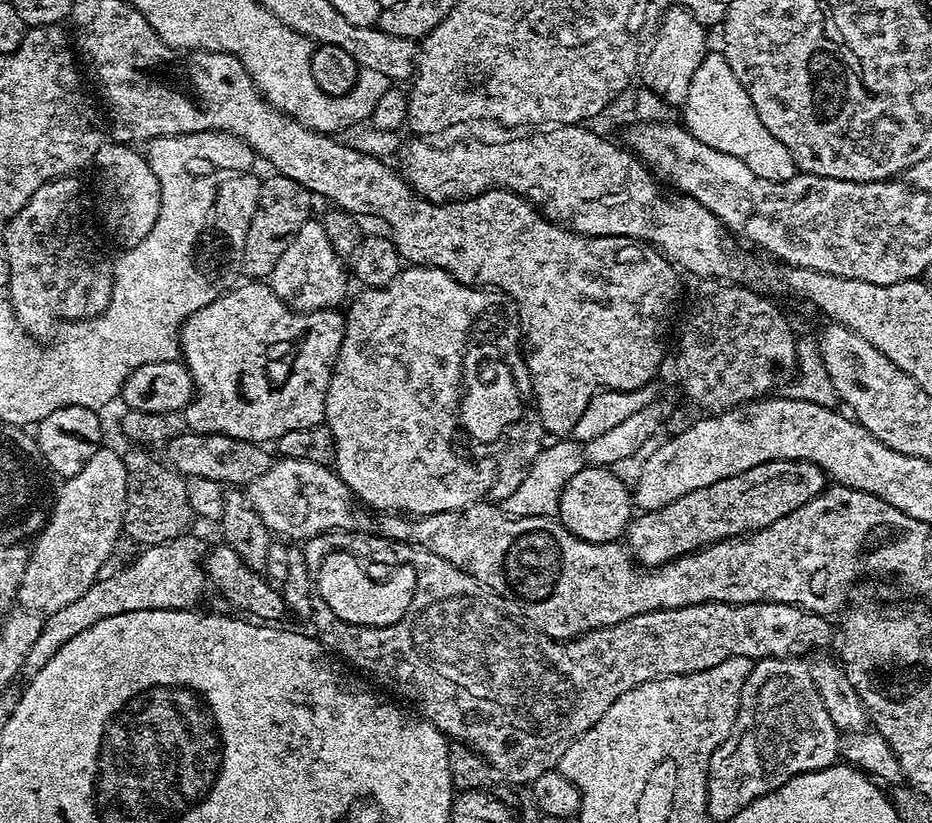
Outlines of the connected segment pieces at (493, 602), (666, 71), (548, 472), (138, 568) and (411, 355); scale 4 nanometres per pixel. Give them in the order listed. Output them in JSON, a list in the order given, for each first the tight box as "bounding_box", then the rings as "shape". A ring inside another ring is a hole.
[{"bounding_box":[310,562,834,786],"shape":[[[434,562],[429,565],[429,569],[429,571],[422,569],[415,573],[416,589],[414,590],[413,601],[410,602],[409,609],[405,611],[405,616],[400,621],[381,628],[351,625],[350,622],[344,622],[341,618],[336,617],[329,606],[320,602],[313,607],[310,617],[311,623],[316,623],[315,635],[329,653],[335,654],[337,657],[345,656],[349,660],[347,663],[353,669],[361,668],[361,670],[356,670],[361,673],[369,672],[378,683],[385,684],[390,691],[397,692],[400,696],[405,696],[413,704],[411,707],[423,719],[430,721],[439,732],[444,733],[453,741],[467,744],[473,752],[485,756],[488,759],[488,765],[492,767],[492,771],[499,774],[512,786],[517,786],[516,784],[531,785],[532,780],[538,778],[538,774],[553,771],[559,765],[562,754],[566,754],[569,746],[579,736],[586,734],[586,730],[590,730],[594,726],[594,722],[598,722],[598,718],[602,718],[602,714],[606,714],[606,710],[610,710],[610,706],[614,706],[614,702],[622,693],[634,686],[645,684],[651,680],[660,680],[663,676],[685,676],[691,672],[701,672],[710,666],[718,666],[718,662],[726,662],[730,658],[746,658],[753,662],[800,658],[803,657],[803,652],[808,652],[811,648],[822,647],[831,636],[832,639],[834,636],[834,628],[832,632],[831,626],[824,621],[827,619],[821,613],[808,612],[806,609],[793,604],[691,604],[681,608],[659,608],[656,612],[638,614],[634,618],[623,620],[609,628],[599,628],[593,632],[587,632],[585,636],[578,636],[574,640],[551,640],[549,636],[544,636],[535,630],[529,630],[519,619],[513,618],[511,620],[508,617],[510,615],[509,609],[502,606],[500,597],[495,596],[485,584],[479,584],[463,568],[439,566]]]},{"bounding_box":[638,7,710,106],"shape":[[[669,7],[660,20],[638,72],[639,79],[644,79],[641,80],[643,87],[658,94],[658,98],[662,98],[669,106],[683,106],[690,90],[690,78],[694,78],[694,70],[698,70],[702,58],[710,51],[708,36],[704,32],[707,32],[705,25],[699,24],[687,8]]]},{"bounding_box":[502,386,658,517],"shape":[[[649,386],[630,390],[629,392],[597,392],[594,398],[582,410],[582,418],[574,422],[570,438],[562,438],[548,445],[539,452],[538,458],[534,460],[534,465],[530,468],[526,479],[502,502],[502,507],[509,516],[550,516],[555,517],[560,508],[560,496],[565,488],[565,482],[569,481],[582,467],[584,467],[583,447],[577,446],[571,441],[573,438],[579,442],[587,442],[597,437],[601,437],[608,430],[613,430],[614,426],[621,425],[630,414],[635,414],[647,406],[648,403],[657,399],[658,393],[655,387]]]},{"bounding_box":[24,534,206,674],"shape":[[[192,534],[179,536],[177,540],[171,540],[165,544],[145,547],[141,552],[144,553],[133,564],[132,561],[125,563],[120,572],[114,574],[114,578],[97,579],[96,583],[90,586],[90,590],[86,590],[86,594],[82,594],[82,598],[70,602],[70,606],[62,606],[62,610],[47,613],[34,646],[30,646],[30,654],[24,663],[25,673],[35,674],[42,666],[46,666],[46,662],[50,662],[50,658],[54,658],[54,654],[58,654],[58,650],[62,650],[62,646],[66,646],[66,642],[70,642],[70,638],[78,638],[78,634],[82,634],[82,630],[90,630],[90,626],[94,626],[94,622],[98,622],[102,618],[110,618],[114,614],[126,614],[134,610],[158,610],[159,608],[188,610],[199,605],[196,603],[199,602],[204,588],[206,589],[206,573],[202,567],[200,544],[192,537]]]},{"bounding_box":[324,266,520,518],"shape":[[[408,266],[390,282],[385,288],[364,288],[356,297],[351,297],[346,308],[344,318],[344,337],[342,346],[338,350],[336,364],[332,367],[330,386],[326,394],[326,406],[324,407],[324,419],[328,428],[334,434],[336,443],[336,458],[334,471],[340,476],[342,482],[348,487],[349,493],[357,501],[365,500],[372,508],[377,508],[380,514],[403,514],[408,518],[419,518],[430,514],[442,514],[443,512],[461,512],[462,509],[472,504],[481,503],[488,496],[488,488],[492,484],[493,473],[479,472],[472,460],[463,460],[452,449],[452,439],[458,433],[458,417],[460,415],[460,400],[462,395],[463,358],[466,345],[469,343],[468,331],[472,323],[483,314],[487,308],[500,308],[500,324],[504,328],[519,329],[520,317],[510,297],[499,290],[485,290],[480,286],[461,284],[455,280],[449,272],[441,268],[429,268],[427,266]]]}]

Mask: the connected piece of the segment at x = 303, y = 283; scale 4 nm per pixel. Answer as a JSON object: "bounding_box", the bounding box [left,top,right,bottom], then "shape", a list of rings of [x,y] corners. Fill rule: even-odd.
{"bounding_box":[270,218,349,312],"shape":[[[310,218],[304,223],[302,230],[294,234],[290,246],[286,246],[286,251],[282,253],[282,258],[278,258],[278,266],[274,266],[270,283],[280,301],[295,312],[336,308],[340,303],[343,305],[349,295],[349,277],[345,265],[343,268],[340,264],[343,264],[342,257],[334,250],[334,246],[330,246],[330,238],[326,238],[326,230],[322,230],[319,219]]]}

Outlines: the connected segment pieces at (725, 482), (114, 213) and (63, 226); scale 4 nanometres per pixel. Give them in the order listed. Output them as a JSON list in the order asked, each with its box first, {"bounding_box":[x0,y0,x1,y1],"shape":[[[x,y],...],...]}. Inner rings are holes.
[{"bounding_box":[626,460,826,565],"shape":[[[771,460],[742,474],[734,474],[710,486],[702,486],[702,490],[682,494],[682,498],[670,502],[670,506],[662,506],[656,512],[633,515],[626,533],[626,548],[637,565],[666,564],[679,556],[685,556],[687,552],[696,552],[700,548],[707,548],[709,544],[717,544],[720,540],[743,538],[750,532],[769,528],[774,522],[778,522],[778,518],[786,518],[786,514],[798,510],[798,506],[806,506],[806,502],[810,502],[819,492],[824,491],[825,487],[826,477],[818,466],[805,460]]]},{"bounding_box":[94,140,161,250],"shape":[[[108,140],[100,144],[94,161],[95,168],[98,168],[102,176],[102,190],[105,193],[102,212],[106,228],[120,244],[119,247],[126,250],[138,245],[143,238],[146,238],[147,234],[150,234],[158,220],[158,211],[161,205],[161,186],[158,184],[157,175],[149,166],[147,157],[141,151],[138,153],[134,149],[135,147],[131,145]]]},{"bounding_box":[2,174,112,338],"shape":[[[76,174],[57,176],[38,186],[26,206],[10,217],[8,229],[2,232],[10,258],[7,299],[16,311],[20,325],[34,338],[46,335],[59,320],[79,322],[104,312],[112,297],[112,264],[100,257],[91,234],[84,229],[84,192],[80,189],[80,178]]]}]

